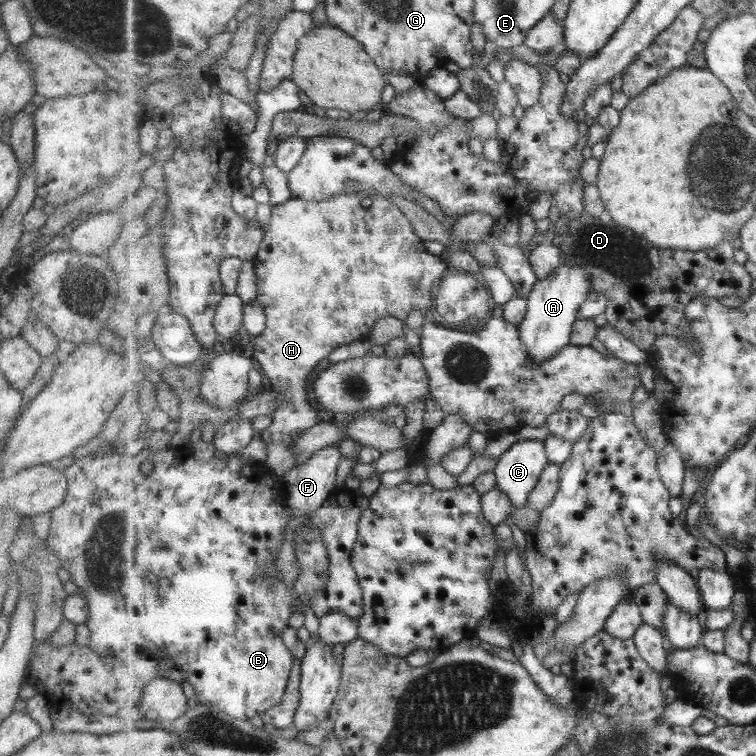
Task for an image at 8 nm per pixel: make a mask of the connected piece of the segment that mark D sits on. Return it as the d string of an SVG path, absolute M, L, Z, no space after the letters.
M607 210L597 218L583 214L579 220L561 217L560 221L566 224L566 233L559 235L556 229L551 230L547 239L559 245L563 263L578 266L590 274L592 290L608 298L604 312L606 322L638 344L642 351L649 351L660 336L671 335L683 339L690 349L700 353L702 346L692 336L686 306L697 297L720 299L723 296L739 296L747 300L751 296L749 290L754 278L744 264L735 260L737 250L730 240L697 252L659 250L653 248L649 240L639 238L633 230L625 226L621 228Z

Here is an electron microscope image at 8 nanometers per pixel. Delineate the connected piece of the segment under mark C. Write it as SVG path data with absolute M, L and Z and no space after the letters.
M544 440L517 442L495 465L498 489L513 501L517 509L525 507L549 463Z

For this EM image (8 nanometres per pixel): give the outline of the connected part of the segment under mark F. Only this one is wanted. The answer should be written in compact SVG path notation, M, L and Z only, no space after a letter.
M329 446L284 477L286 504L310 516L336 491L337 466L343 454Z

